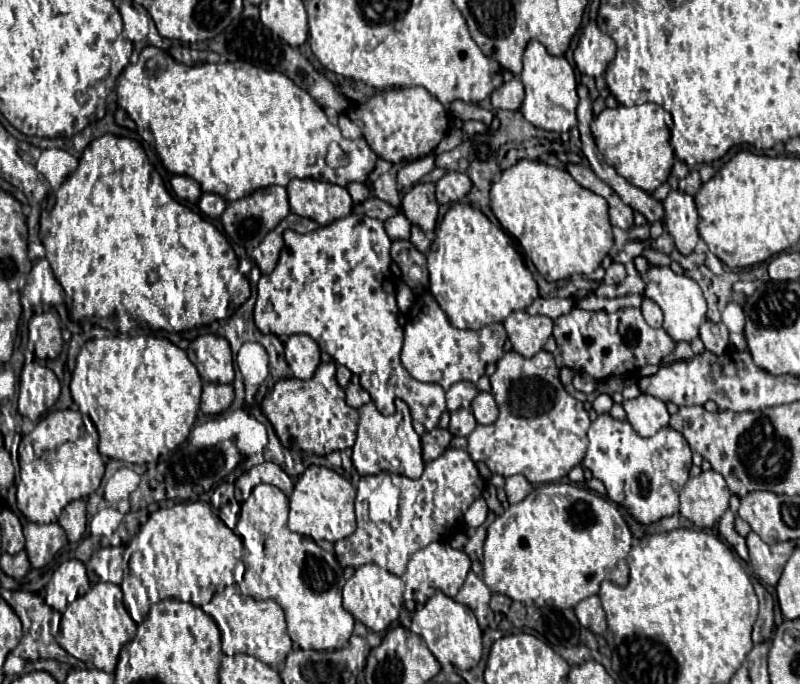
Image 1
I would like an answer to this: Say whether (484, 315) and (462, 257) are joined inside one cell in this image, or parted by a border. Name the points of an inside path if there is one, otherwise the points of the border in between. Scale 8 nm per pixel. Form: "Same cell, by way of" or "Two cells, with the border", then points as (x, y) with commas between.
Same cell, by way of (477, 311)

